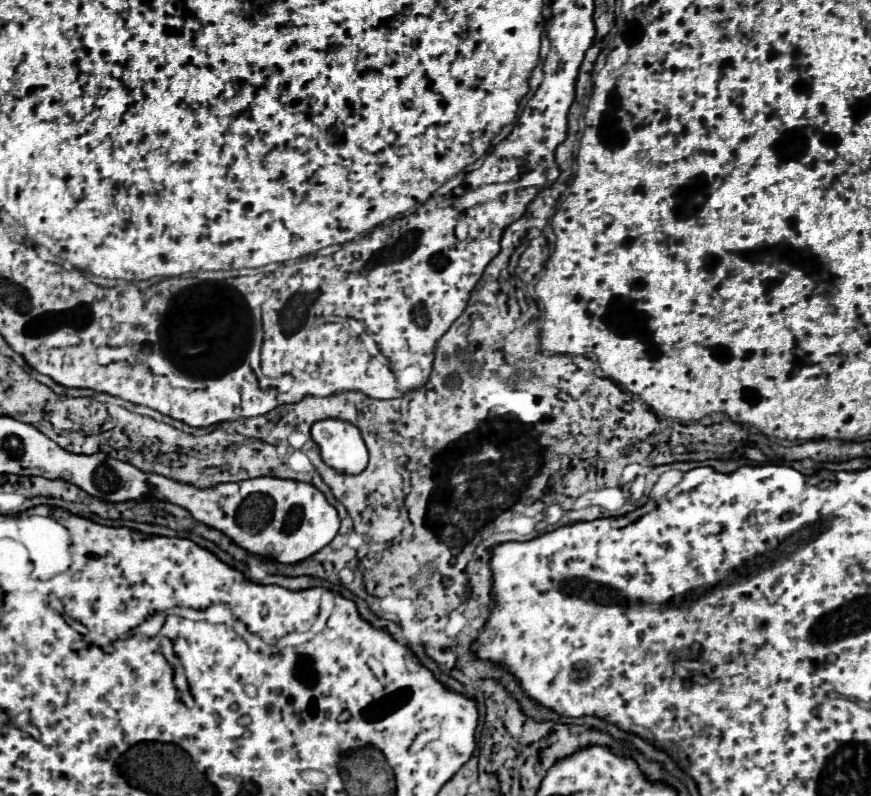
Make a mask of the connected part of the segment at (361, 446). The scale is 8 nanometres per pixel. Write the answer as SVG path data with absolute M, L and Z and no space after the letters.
M323 419L311 427L321 459L339 473L359 475L365 471L369 453L359 429L341 419Z

